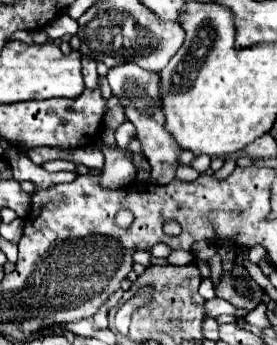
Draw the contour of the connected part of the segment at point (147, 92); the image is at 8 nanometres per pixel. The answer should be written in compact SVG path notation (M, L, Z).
M122 64L108 72L108 82L112 92L122 100L126 118L136 126L136 138L142 142L142 152L152 166L152 182L168 184L174 180L174 172L178 168L178 154L182 152L176 142L164 130L164 114L160 108L160 92L158 92L158 74L142 70L136 64Z

